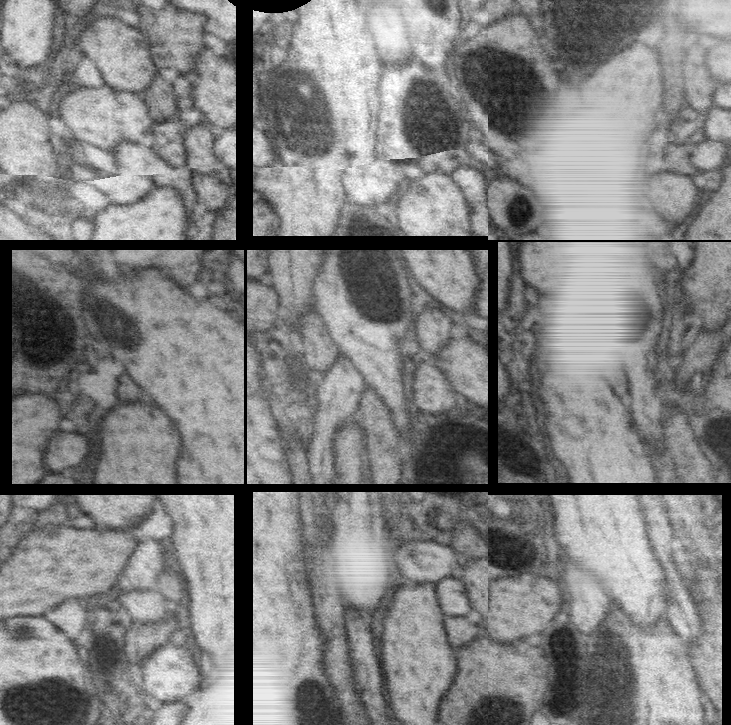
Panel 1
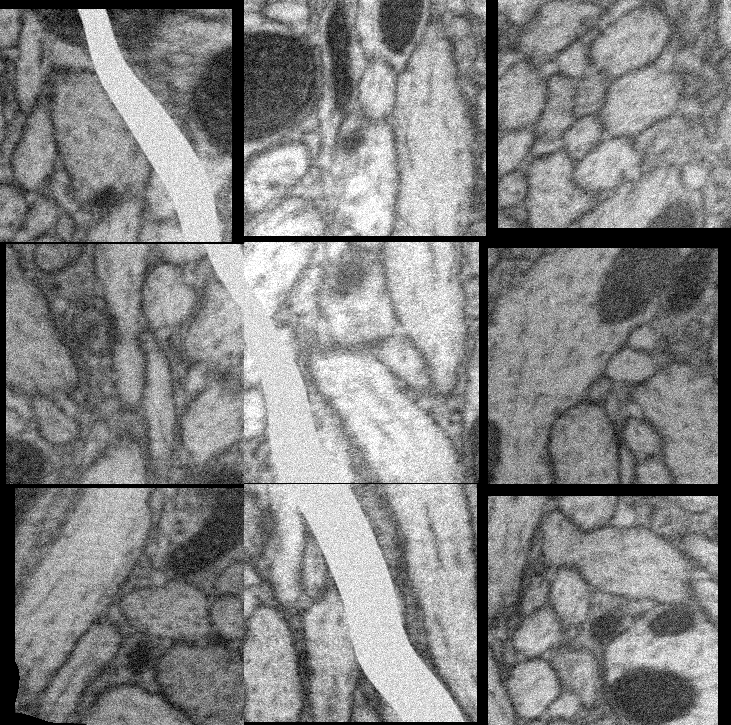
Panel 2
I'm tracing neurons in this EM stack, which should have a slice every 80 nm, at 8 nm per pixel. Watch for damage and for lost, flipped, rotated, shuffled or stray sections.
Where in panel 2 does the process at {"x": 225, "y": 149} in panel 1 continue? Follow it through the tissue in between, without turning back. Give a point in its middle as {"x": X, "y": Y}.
{"x": 510, "y": 153}

